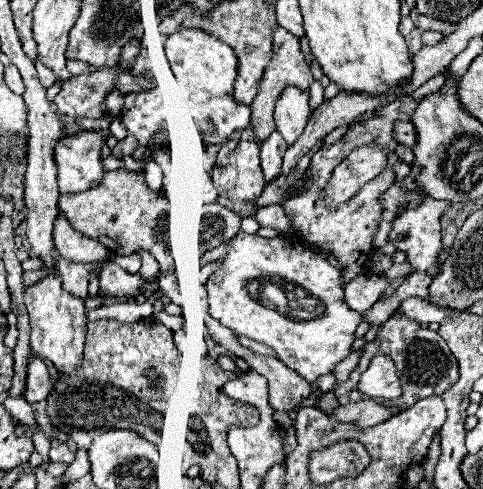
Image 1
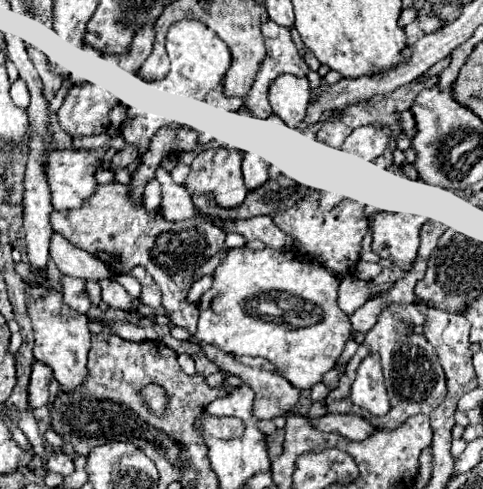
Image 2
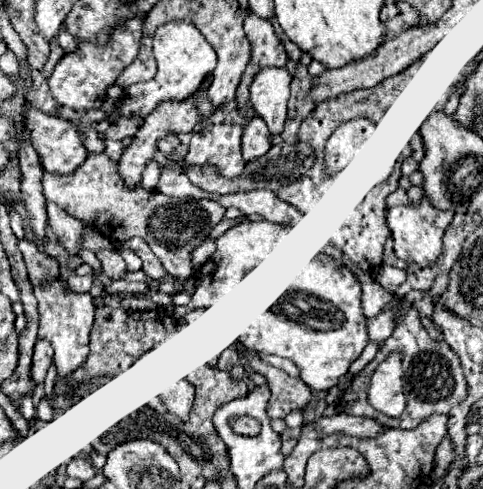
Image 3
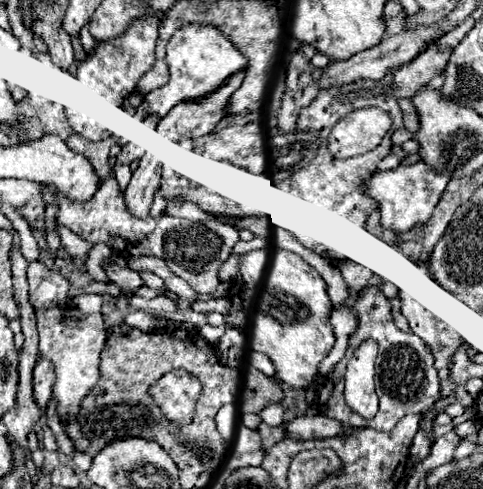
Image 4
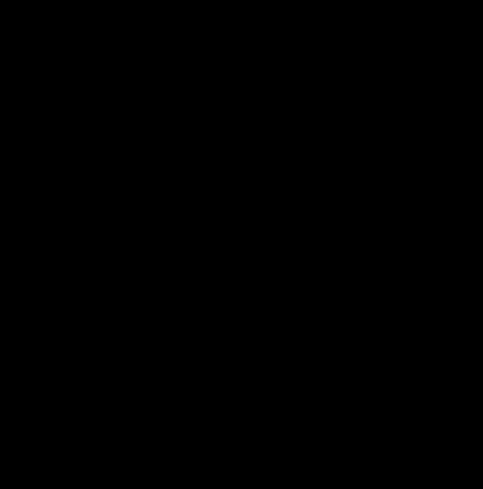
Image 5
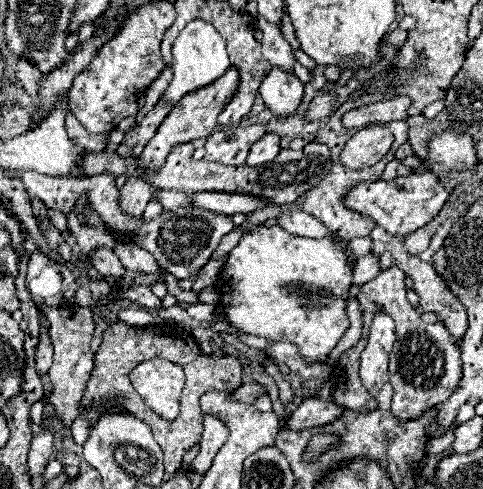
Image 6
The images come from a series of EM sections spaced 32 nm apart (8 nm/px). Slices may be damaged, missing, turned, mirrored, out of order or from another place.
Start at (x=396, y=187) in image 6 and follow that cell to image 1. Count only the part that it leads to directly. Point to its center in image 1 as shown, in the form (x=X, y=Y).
(x=417, y=232)

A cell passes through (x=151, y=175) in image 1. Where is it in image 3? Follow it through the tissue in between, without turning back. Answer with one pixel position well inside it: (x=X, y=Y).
(x=153, y=172)

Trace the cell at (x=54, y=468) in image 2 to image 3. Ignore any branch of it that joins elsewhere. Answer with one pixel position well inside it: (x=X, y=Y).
(x=80, y=469)

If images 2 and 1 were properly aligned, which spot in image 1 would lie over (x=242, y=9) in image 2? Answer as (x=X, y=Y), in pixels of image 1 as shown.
(x=249, y=13)

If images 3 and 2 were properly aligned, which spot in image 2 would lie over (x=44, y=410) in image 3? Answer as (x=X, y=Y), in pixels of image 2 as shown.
(x=49, y=433)

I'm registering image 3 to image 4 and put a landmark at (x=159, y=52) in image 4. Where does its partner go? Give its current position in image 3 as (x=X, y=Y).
(x=145, y=44)

